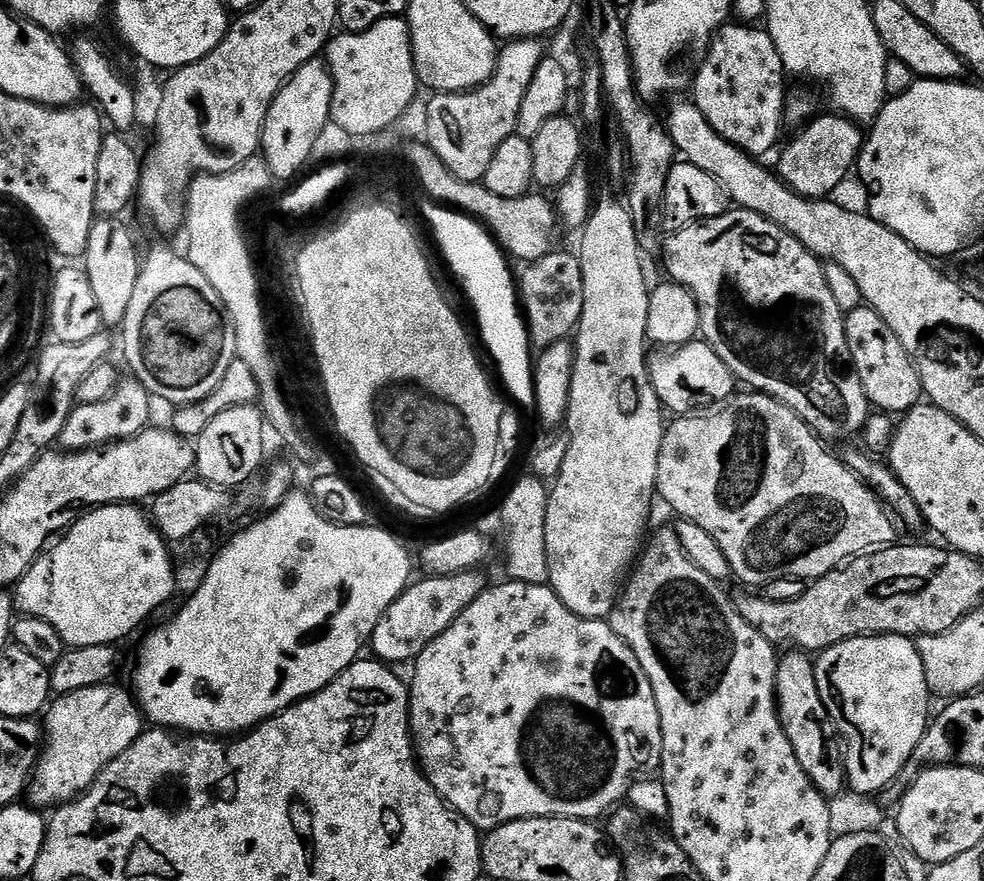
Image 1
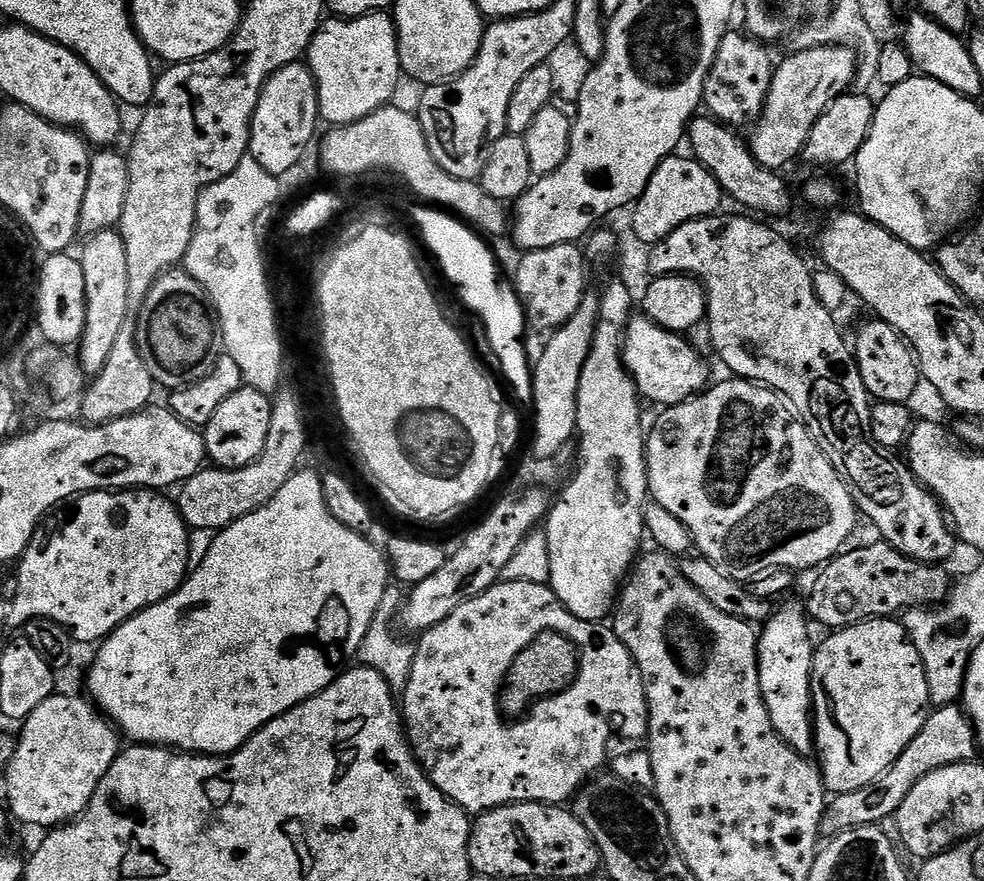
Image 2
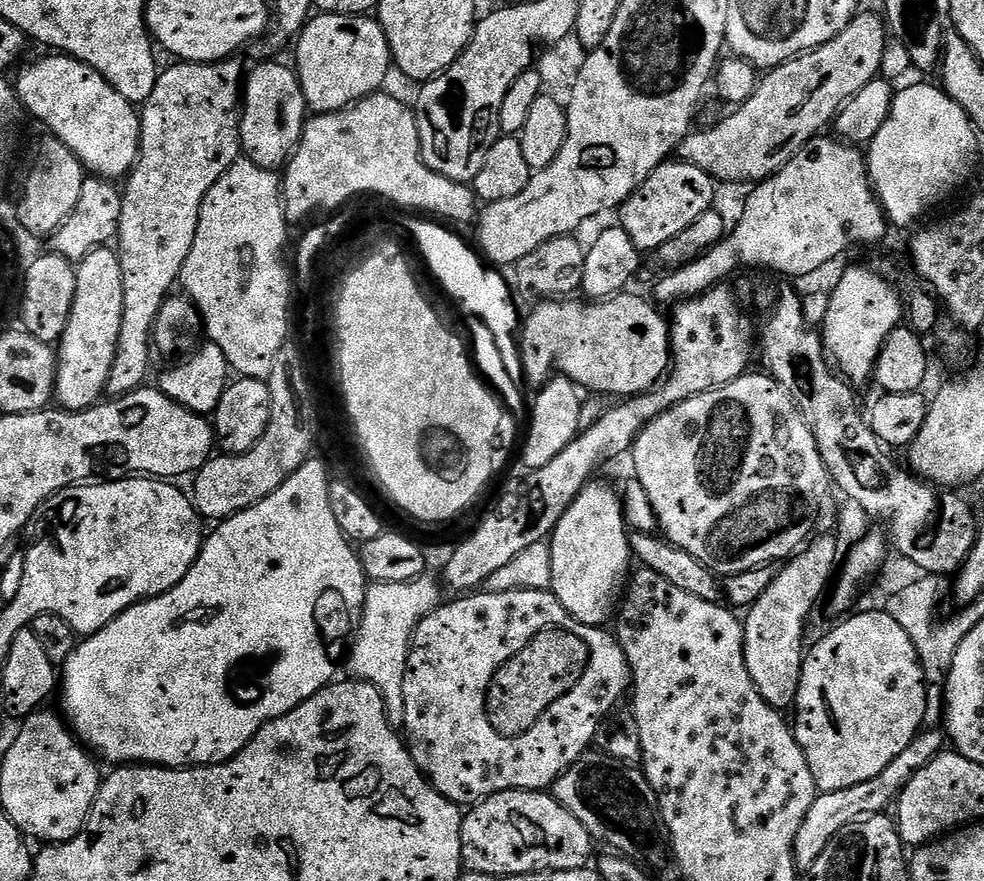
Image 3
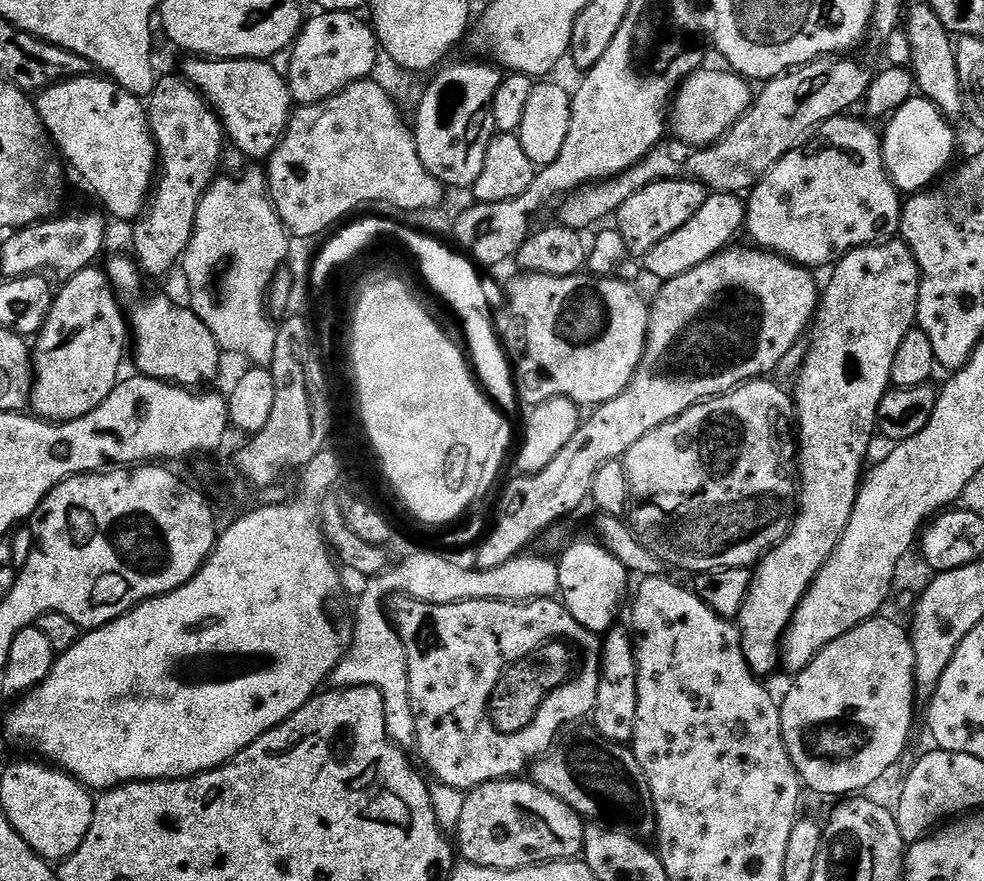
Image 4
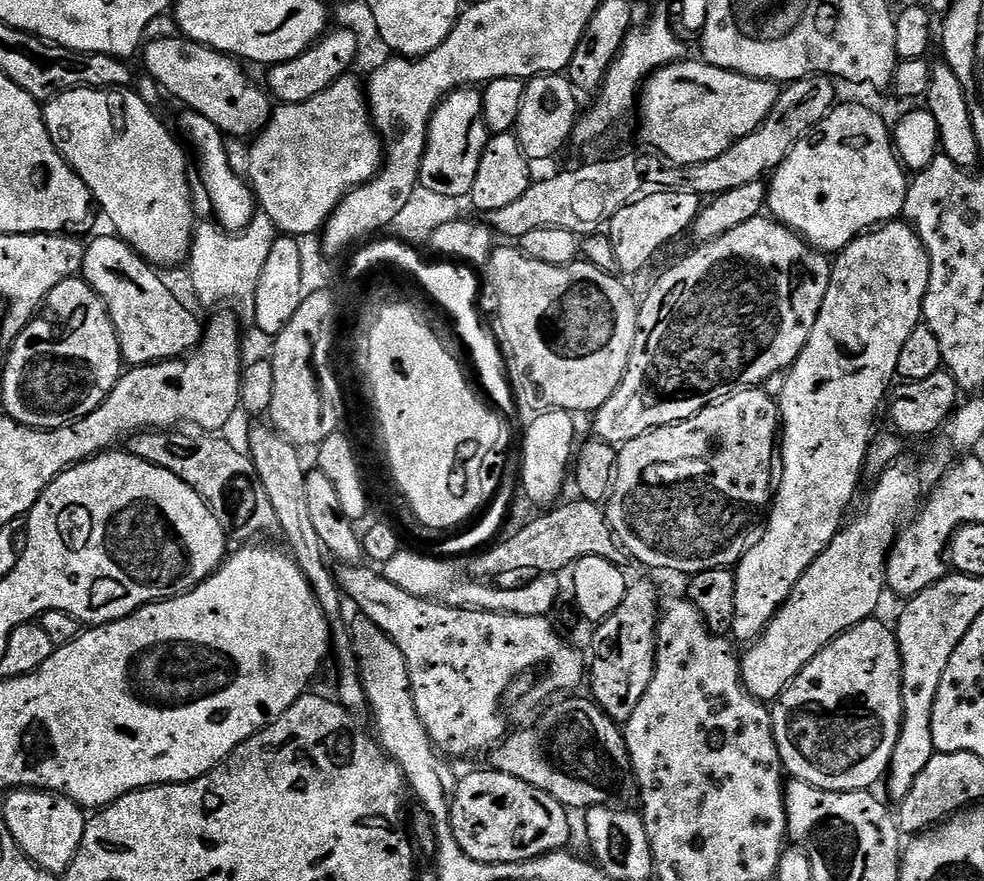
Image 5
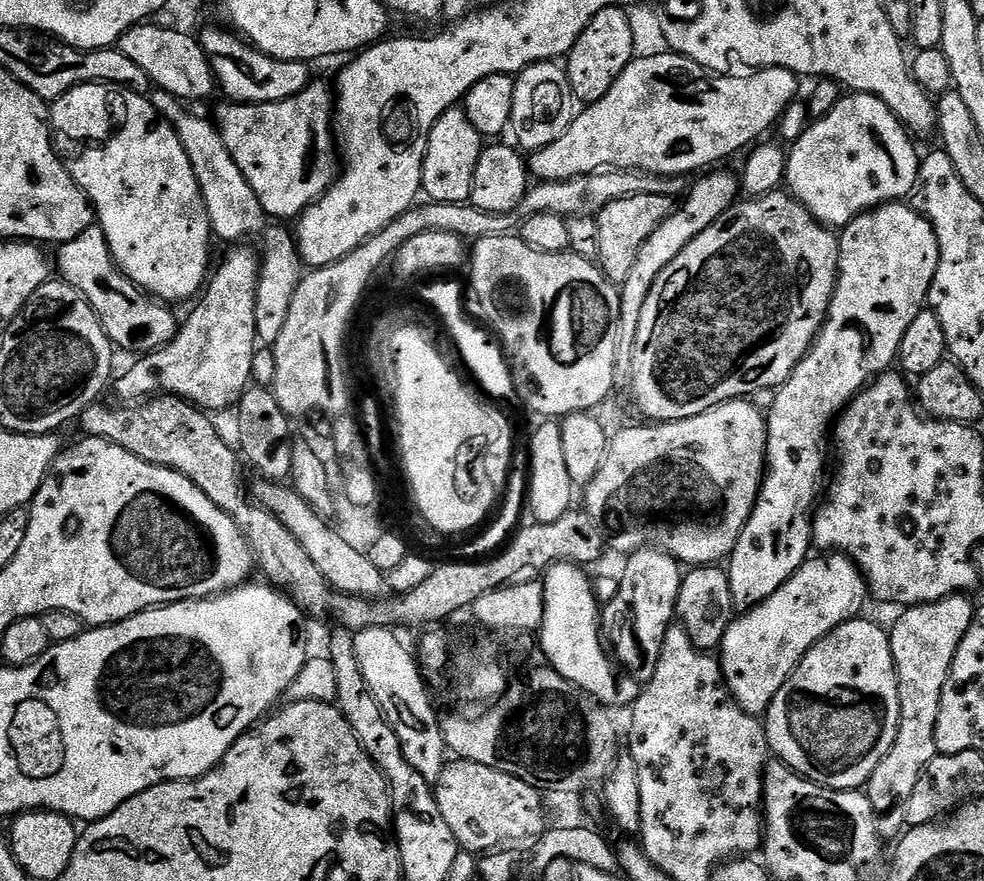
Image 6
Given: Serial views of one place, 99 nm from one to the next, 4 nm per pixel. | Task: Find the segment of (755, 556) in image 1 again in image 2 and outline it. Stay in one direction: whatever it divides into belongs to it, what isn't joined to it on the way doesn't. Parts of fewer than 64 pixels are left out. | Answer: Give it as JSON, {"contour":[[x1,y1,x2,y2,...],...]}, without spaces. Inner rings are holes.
{"contour":[[727,378,721,384,713,383,711,387,707,390,695,395,691,400,685,402,685,404,674,404,663,409,664,412,660,416,660,421,657,422,653,428,650,428,650,431,646,436,646,455,648,458,648,488,649,495,651,499,662,506,664,509,668,510,670,514,674,514,674,518,681,520,687,528,692,532,692,542,695,548,695,551,699,555,704,556,710,562,714,562,724,571,728,576,733,576,735,580,741,582,751,582,756,579,758,576,764,575,766,572,775,572,777,570,787,570,793,574,799,574,799,572,804,572,807,568,813,568,813,570,819,569,821,566,828,563,828,561,833,560,835,556,839,556,841,552,845,551,848,539,856,532,856,516,858,520,858,509,854,498,852,497,852,492,849,490,848,485,840,479,840,476,834,470,834,466,830,462,830,458,826,458,826,454,818,446,818,442,814,437,808,433,808,428,804,425,803,420,800,418,799,412,789,404,788,399,784,397,781,392,776,392,772,388,766,388,762,384,755,383,750,380,741,380,739,378]]}

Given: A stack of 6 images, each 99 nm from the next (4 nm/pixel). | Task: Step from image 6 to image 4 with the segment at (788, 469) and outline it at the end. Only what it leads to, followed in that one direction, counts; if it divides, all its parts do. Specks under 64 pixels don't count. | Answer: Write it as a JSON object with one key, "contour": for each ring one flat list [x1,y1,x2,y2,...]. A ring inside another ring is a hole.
{"contour":[[899,238,883,241,879,244,866,244,863,248,856,248,852,252,846,253,842,259,836,261,831,269,832,277,828,280,828,285,823,285,820,303,816,309,814,323,810,328,811,344,809,354,805,358,799,375,794,380,794,403,796,406,795,423,798,425,798,511,796,519,792,521,792,529,788,531,788,536,781,544,770,549,770,551,760,559,755,565,752,585,746,594,746,602,742,606,738,617,738,627,740,630,740,641,742,642,742,654,746,654,748,669,757,678,765,678,771,674,775,668,779,667,782,658,782,641,784,631,790,626,802,598,808,592,808,587,814,582,814,578,822,570,822,566,834,554,842,534,846,530,846,522,850,522,850,514,854,510,856,496,860,492,862,483,862,473,865,471,866,463,864,459,868,456,868,447,872,444,872,435,875,437,878,432,876,419,878,418,878,406,882,406,882,398,890,391,892,382,892,367,894,366,894,354,898,354,898,346,902,346,902,338,916,324,916,307,918,306,918,290,920,289,920,267,916,265,914,254,908,245]]}

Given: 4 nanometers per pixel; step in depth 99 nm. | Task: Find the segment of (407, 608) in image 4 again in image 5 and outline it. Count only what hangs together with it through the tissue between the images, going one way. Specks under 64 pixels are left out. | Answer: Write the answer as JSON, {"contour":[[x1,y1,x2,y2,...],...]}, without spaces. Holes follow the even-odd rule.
{"contour":[[352,562,338,572,338,583,342,589,343,595,349,601,356,603,356,608,363,619,374,622,374,626,378,626,378,630,382,630,394,642,394,646,398,646,398,650,402,650,402,658,406,658,406,670,410,674,410,686,412,687,412,697,414,698,414,706,418,710,418,718,422,718,422,726,426,726,426,734,430,734,432,745,436,747,445,757,452,756,472,756,475,752,491,749,500,743,505,735,504,720,500,717,500,699,505,699,509,686,518,679,519,676,531,673,531,668,536,668,539,664,552,664,552,684,556,688,568,688,564,690,576,690,580,684,580,679,586,676,586,660,580,657,580,652,571,644,570,641,564,640,564,636,551,624,548,616,519,616,518,614,502,614,501,612,483,612,482,610,466,610,462,606,451,608,451,603,437,602,432,598,415,596,410,594,402,586,394,586,394,582,390,582,375,567,367,566,363,568,363,563]]}

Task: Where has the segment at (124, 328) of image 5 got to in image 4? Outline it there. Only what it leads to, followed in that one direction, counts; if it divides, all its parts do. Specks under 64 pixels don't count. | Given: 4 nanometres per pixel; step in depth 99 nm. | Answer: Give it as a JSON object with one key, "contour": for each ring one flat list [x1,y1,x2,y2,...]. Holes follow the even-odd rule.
{"contour":[[131,255,110,257,106,271,121,305,132,304,130,340,133,345,136,343,135,371,189,390,211,385,208,383,220,372,222,349,214,334,206,330,206,322,198,319,191,307,175,304,168,296,144,296,140,300,146,280]]}

